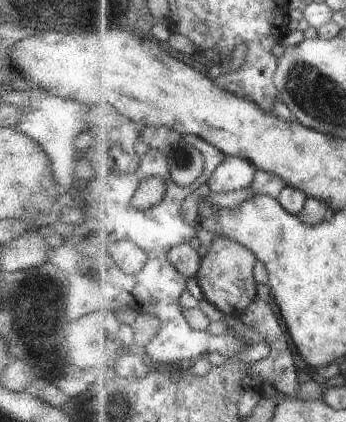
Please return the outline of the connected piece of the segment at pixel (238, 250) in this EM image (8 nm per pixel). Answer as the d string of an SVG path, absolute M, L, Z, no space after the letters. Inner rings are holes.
M218 233L209 244L210 250L202 258L201 270L197 276L202 282L206 299L223 313L239 316L258 298L256 267L260 261L259 257L244 244L231 240L221 233Z

